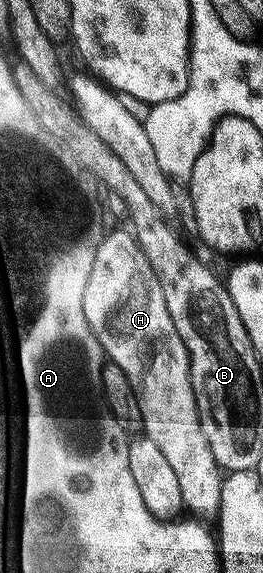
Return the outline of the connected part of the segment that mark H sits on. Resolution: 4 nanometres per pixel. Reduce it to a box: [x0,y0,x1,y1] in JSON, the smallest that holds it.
[84,229,223,519]

